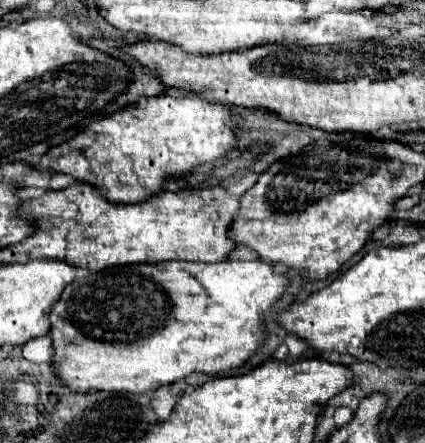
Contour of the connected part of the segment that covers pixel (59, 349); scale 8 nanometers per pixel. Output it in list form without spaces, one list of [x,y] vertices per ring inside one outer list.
[[[229,260],[229,262],[215,262],[215,264],[201,264],[201,262],[161,262],[161,264],[125,264],[125,266],[111,266],[101,272],[93,272],[87,276],[75,278],[69,286],[65,286],[59,302],[53,306],[49,320],[51,330],[49,338],[53,342],[53,374],[59,378],[59,382],[75,392],[91,392],[91,390],[119,390],[119,392],[153,392],[165,384],[173,384],[193,372],[203,374],[215,374],[225,372],[231,368],[237,368],[245,364],[245,360],[261,346],[265,340],[261,316],[265,310],[273,306],[277,298],[281,298],[281,292],[287,288],[289,280],[283,274],[277,274],[271,264],[265,264],[261,260],[241,262],[241,260]]]

